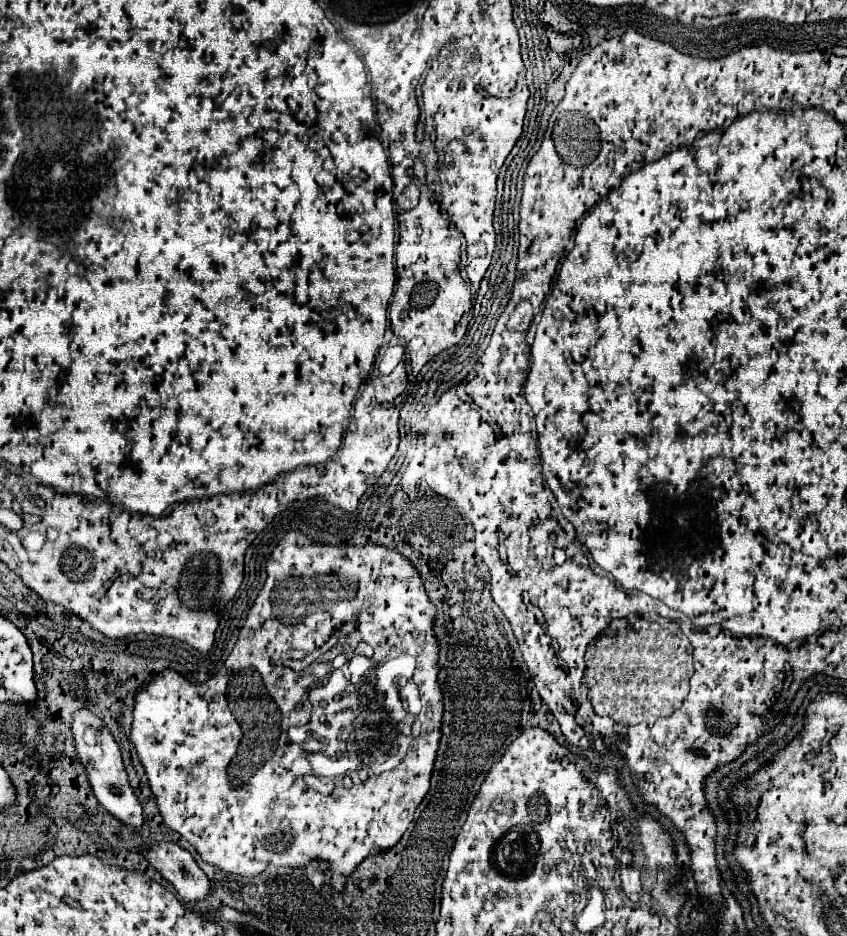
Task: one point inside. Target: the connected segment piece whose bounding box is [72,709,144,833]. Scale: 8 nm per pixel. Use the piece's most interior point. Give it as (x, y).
(97, 750)

